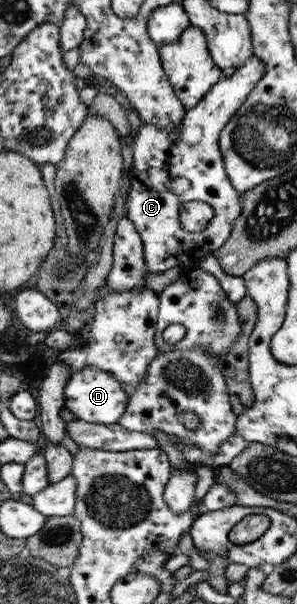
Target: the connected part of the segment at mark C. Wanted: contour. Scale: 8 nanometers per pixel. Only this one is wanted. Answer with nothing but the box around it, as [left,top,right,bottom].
[125,55,264,273]

